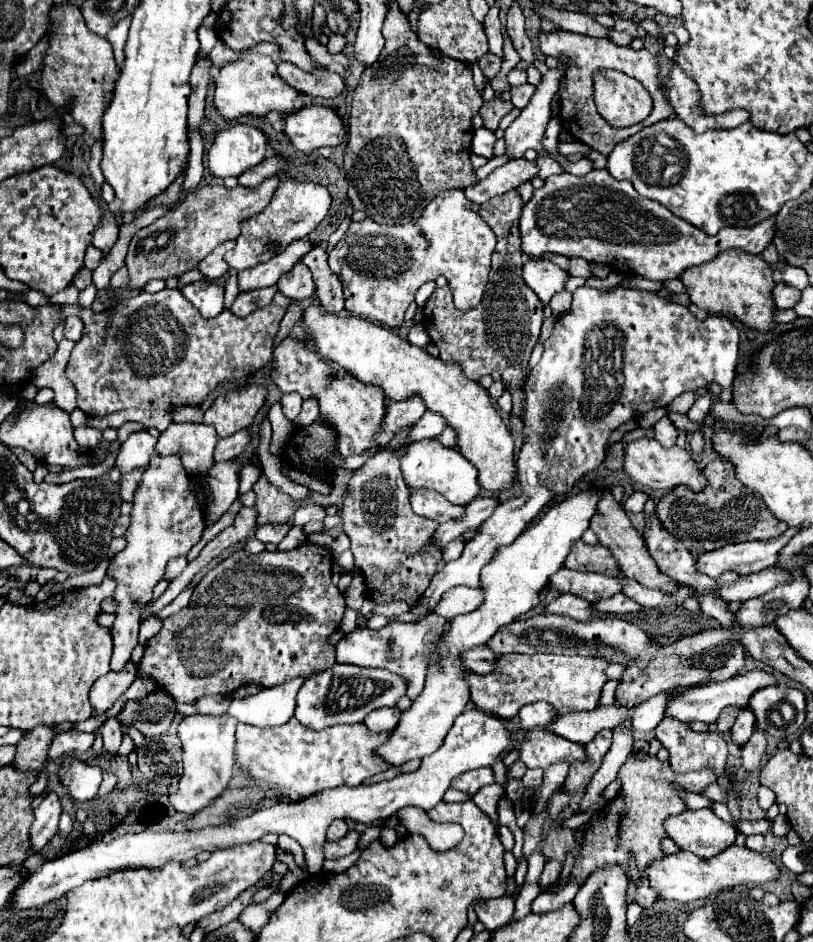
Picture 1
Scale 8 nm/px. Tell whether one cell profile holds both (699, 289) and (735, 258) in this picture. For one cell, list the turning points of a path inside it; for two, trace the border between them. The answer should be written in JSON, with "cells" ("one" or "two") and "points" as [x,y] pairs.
{"cells":"one","points":[[703,277]]}

